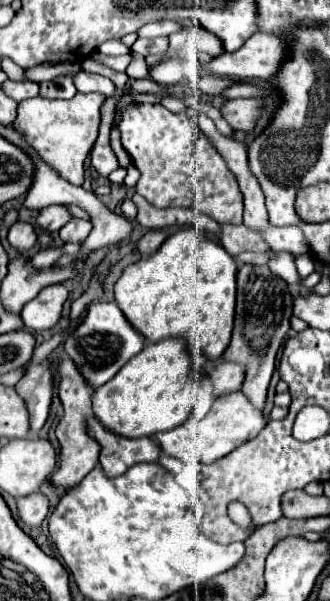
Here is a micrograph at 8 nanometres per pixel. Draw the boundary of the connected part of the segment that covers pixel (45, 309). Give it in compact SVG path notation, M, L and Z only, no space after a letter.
M63 285L45 287L35 299L31 299L23 307L21 319L25 327L33 331L51 329L59 321L65 301L67 301L67 289Z

